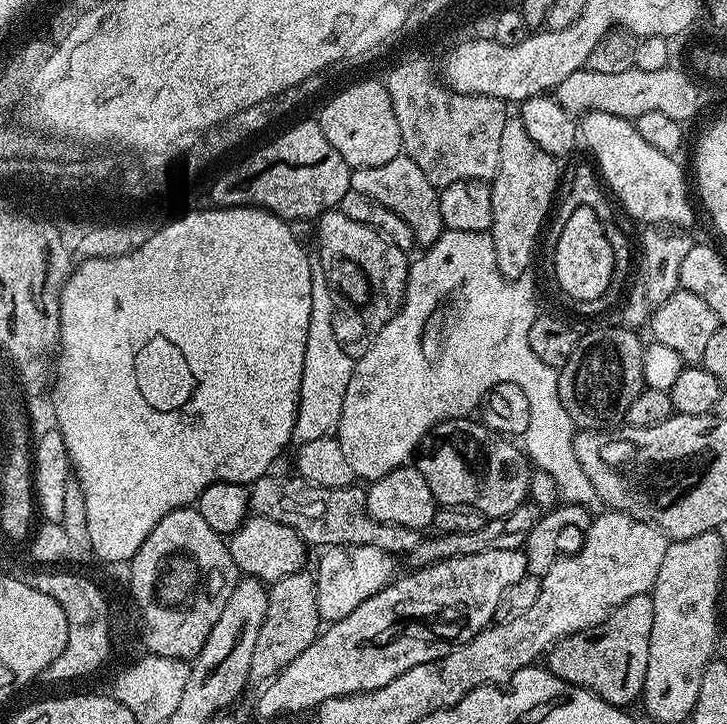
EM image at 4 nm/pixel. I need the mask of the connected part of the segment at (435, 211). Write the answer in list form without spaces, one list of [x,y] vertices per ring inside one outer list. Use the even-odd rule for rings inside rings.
[[[401,154],[390,158],[386,166],[353,168],[350,189],[358,194],[366,194],[366,198],[386,206],[386,210],[394,210],[394,214],[398,214],[398,218],[402,218],[402,222],[410,226],[412,239],[417,245],[430,245],[446,231],[440,209],[439,191],[429,182],[426,174],[422,174],[422,170],[414,166],[408,156]]]

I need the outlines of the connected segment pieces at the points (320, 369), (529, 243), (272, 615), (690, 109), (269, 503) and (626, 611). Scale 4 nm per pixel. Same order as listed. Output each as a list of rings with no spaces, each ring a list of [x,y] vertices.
[[[318,266],[313,267],[312,305],[306,334],[306,358],[302,366],[302,386],[300,401],[296,407],[296,425],[292,431],[293,437],[300,442],[331,436],[335,433],[338,422],[342,418],[342,398],[346,394],[346,386],[350,386],[354,360],[342,351],[340,343],[332,334],[333,313],[328,312],[331,304],[332,293],[328,290],[324,271]]]
[[[509,118],[502,129],[502,150],[498,154],[498,170],[490,181],[492,190],[492,227],[490,235],[494,242],[494,258],[498,262],[498,270],[508,280],[519,280],[524,271],[532,264],[536,256],[536,239],[540,236],[540,227],[552,208],[552,199],[556,196],[556,187],[560,184],[560,168],[557,157],[551,156],[538,146],[518,118]]]
[[[301,570],[294,574],[286,574],[286,578],[275,581],[268,588],[268,609],[266,618],[262,622],[262,630],[258,630],[258,642],[254,642],[254,658],[250,658],[250,670],[252,671],[251,679],[253,681],[261,680],[267,682],[272,677],[277,676],[310,642],[314,642],[316,637],[322,631],[322,621],[320,611],[316,605],[316,577],[311,571]]]
[[[585,66],[570,74],[570,78],[564,79],[555,88],[554,97],[571,114],[605,112],[630,121],[655,110],[675,120],[688,122],[700,108],[700,92],[696,89],[695,82],[686,73],[679,72],[675,66],[649,72],[632,67],[622,74],[600,74]]]
[[[295,474],[259,476],[250,488],[250,508],[255,515],[290,526],[309,546],[374,546],[393,554],[411,553],[422,539],[414,528],[378,522],[368,515],[363,487],[316,488]]]
[[[643,592],[634,598],[626,598],[626,602],[622,602],[622,606],[615,608],[602,626],[564,636],[557,644],[553,644],[546,653],[546,667],[558,678],[593,692],[608,704],[628,706],[631,700],[639,701],[644,690],[646,662],[650,662],[650,630],[653,626],[654,602],[651,595]]]

